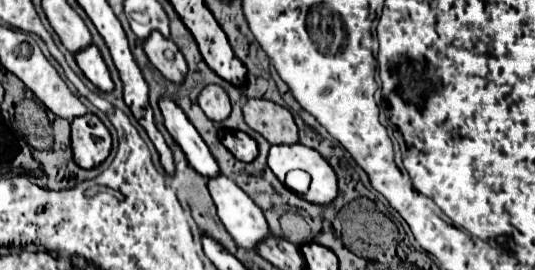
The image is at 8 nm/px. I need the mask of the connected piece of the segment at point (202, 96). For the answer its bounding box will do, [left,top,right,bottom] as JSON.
[199,85,231,121]

